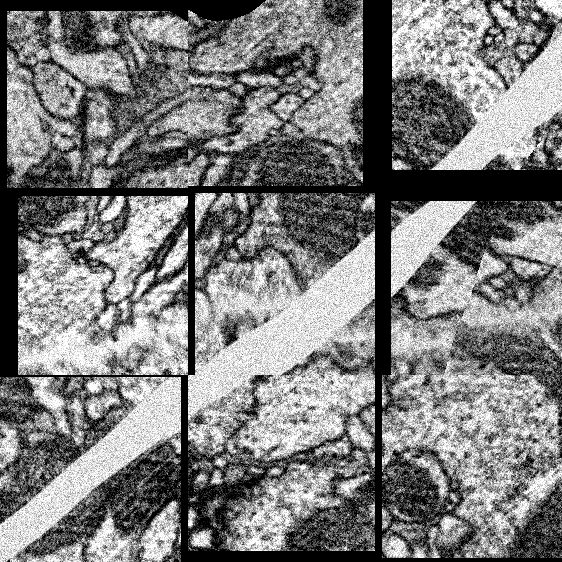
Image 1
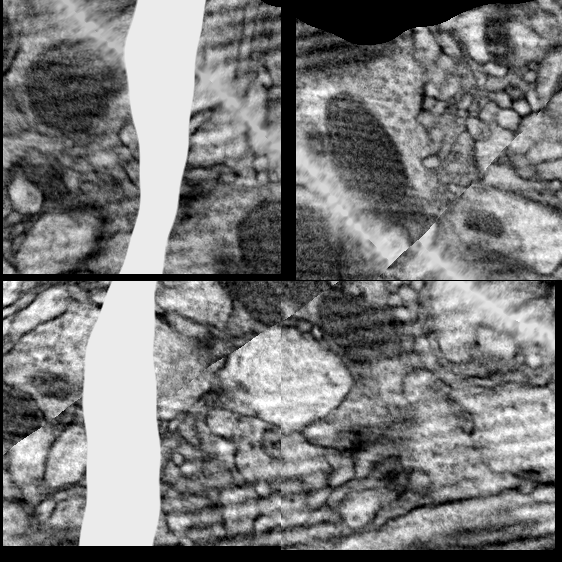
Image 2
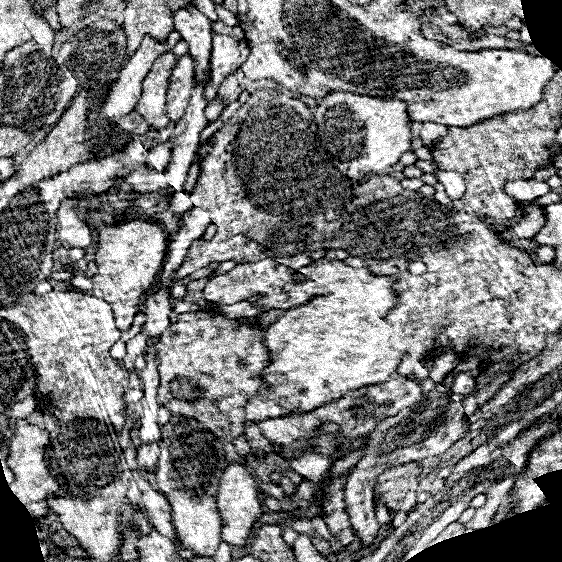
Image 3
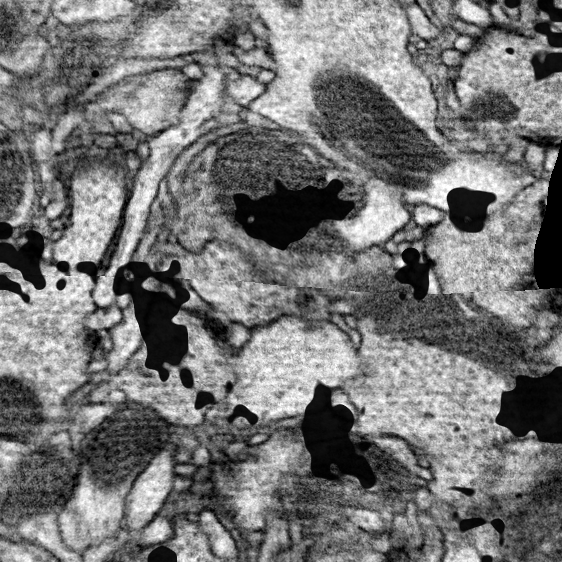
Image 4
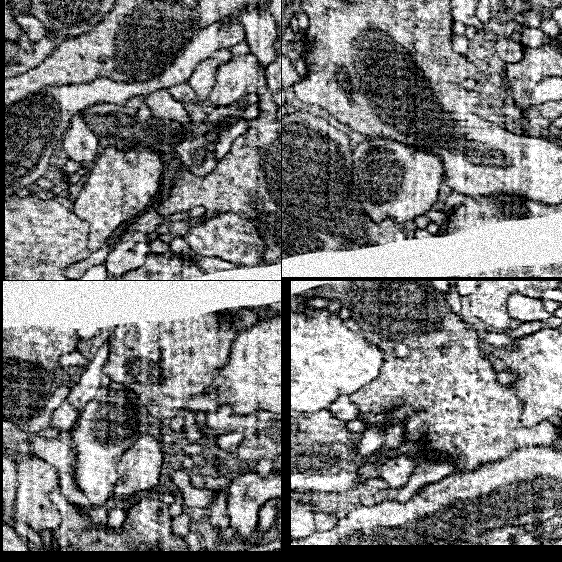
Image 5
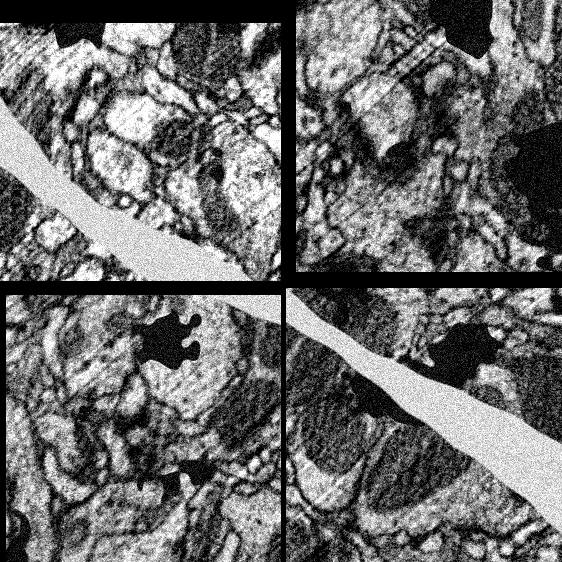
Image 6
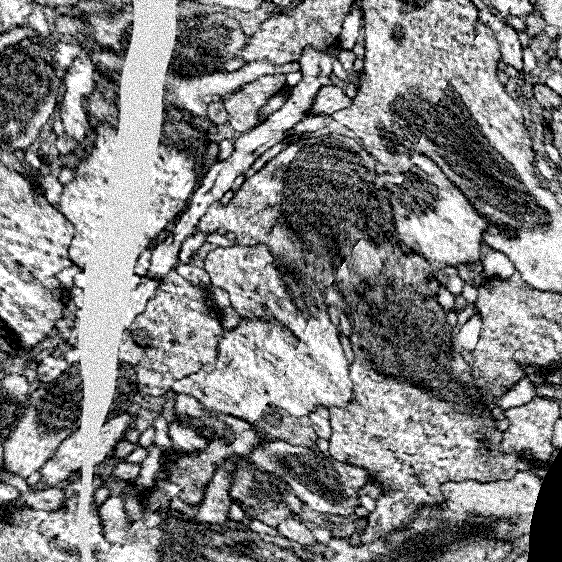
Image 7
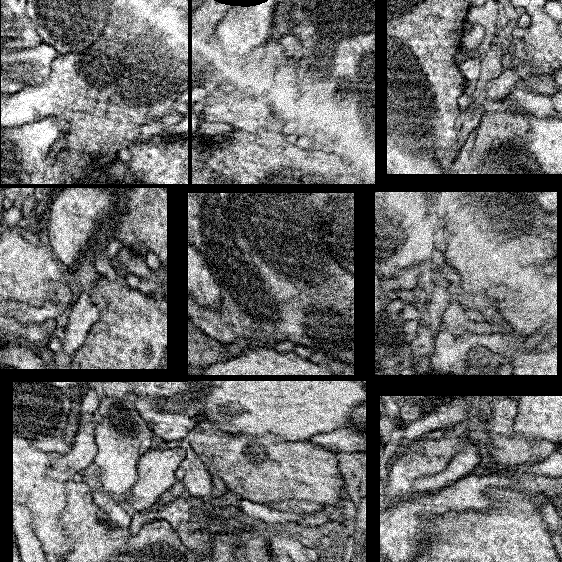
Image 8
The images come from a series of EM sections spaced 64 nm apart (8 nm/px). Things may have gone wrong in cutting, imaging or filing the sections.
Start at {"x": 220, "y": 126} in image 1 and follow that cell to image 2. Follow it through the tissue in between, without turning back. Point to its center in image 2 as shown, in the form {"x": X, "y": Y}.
{"x": 131, "y": 138}

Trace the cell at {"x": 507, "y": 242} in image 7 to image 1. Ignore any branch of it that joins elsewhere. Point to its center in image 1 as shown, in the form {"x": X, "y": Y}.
{"x": 414, "y": 16}

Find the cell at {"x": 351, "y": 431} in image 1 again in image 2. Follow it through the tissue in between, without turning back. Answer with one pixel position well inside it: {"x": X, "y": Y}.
{"x": 320, "y": 433}

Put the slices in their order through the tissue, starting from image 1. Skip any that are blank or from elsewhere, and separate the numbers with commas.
1, 4, 7, 3, 5, 2, 6, 8

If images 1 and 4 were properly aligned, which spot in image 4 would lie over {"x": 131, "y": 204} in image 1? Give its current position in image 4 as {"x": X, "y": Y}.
{"x": 73, "y": 200}

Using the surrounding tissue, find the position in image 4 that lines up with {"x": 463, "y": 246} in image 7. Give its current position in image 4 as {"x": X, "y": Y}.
{"x": 396, "y": 215}

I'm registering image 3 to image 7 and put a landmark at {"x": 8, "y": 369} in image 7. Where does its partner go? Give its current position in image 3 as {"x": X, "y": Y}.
{"x": 119, "y": 468}

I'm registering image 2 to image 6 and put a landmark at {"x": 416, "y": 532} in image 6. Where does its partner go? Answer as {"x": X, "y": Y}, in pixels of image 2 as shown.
{"x": 425, "y": 148}

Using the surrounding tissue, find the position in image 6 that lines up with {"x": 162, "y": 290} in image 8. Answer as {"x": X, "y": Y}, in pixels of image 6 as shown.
{"x": 309, "y": 203}

